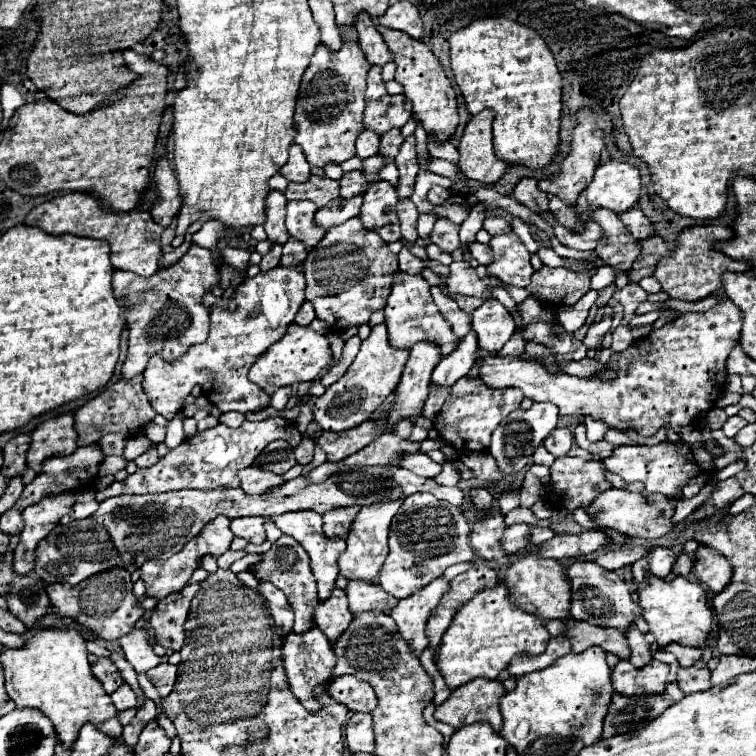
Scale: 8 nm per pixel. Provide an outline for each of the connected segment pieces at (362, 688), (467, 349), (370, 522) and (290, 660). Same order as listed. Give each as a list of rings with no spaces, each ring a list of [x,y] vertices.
[[[338,676],[328,684],[328,696],[344,704],[352,712],[372,712],[376,708],[376,696],[368,682],[360,682],[354,676]]]
[[[470,330],[464,338],[460,338],[456,350],[444,356],[432,372],[432,384],[438,386],[452,386],[456,380],[464,378],[472,364],[478,358],[478,342],[476,332]]]
[[[404,498],[392,500],[392,502],[376,502],[372,506],[362,506],[358,516],[354,518],[348,538],[346,538],[346,552],[338,558],[338,566],[340,566],[340,574],[346,576],[348,580],[360,578],[366,582],[378,582],[378,572],[380,566],[384,564],[384,558],[388,554],[388,530],[390,530],[390,522],[394,518],[394,514],[398,512],[398,508],[402,506]]]
[[[312,626],[304,634],[296,634],[296,632],[286,634],[282,644],[282,666],[288,676],[290,690],[294,692],[296,698],[300,698],[304,708],[308,708],[310,712],[320,710],[322,704],[314,700],[314,686],[318,684],[326,686],[332,678],[332,668],[336,666],[336,656],[332,652],[332,644],[328,642],[328,638],[324,638],[324,634],[316,626]]]

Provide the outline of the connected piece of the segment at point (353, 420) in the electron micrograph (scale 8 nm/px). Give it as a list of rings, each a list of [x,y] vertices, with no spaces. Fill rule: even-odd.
[[[386,324],[372,326],[370,336],[362,342],[358,356],[354,358],[354,362],[350,364],[346,374],[338,382],[328,386],[322,396],[312,398],[314,420],[322,426],[322,430],[340,432],[340,430],[348,430],[348,428],[364,422],[366,418],[370,418],[370,414],[398,386],[400,376],[402,376],[402,368],[408,362],[408,354],[410,354],[408,350],[400,350],[400,348],[390,346]]]

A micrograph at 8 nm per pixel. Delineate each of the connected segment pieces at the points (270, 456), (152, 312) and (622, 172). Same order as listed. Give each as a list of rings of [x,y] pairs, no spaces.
[[[276,440],[276,442],[268,444],[260,452],[260,456],[256,456],[256,462],[252,466],[262,468],[262,470],[270,470],[276,474],[284,474],[294,464],[296,464],[296,458],[294,458],[294,450],[290,448],[290,444],[286,440]]]
[[[190,244],[188,252],[172,266],[160,268],[150,278],[136,276],[132,282],[136,284],[136,300],[130,302],[130,312],[126,318],[128,330],[130,330],[130,342],[128,342],[128,356],[122,366],[122,376],[132,378],[144,372],[144,366],[154,354],[162,354],[166,362],[174,362],[180,358],[190,346],[200,344],[208,338],[210,330],[210,318],[208,310],[202,304],[204,294],[210,292],[210,286],[214,286],[220,278],[218,266],[214,264],[212,250],[200,248],[196,244]]]
[[[604,160],[594,172],[594,180],[578,198],[578,216],[584,212],[584,202],[590,208],[610,208],[618,214],[632,208],[640,198],[640,172],[636,166],[622,160]]]

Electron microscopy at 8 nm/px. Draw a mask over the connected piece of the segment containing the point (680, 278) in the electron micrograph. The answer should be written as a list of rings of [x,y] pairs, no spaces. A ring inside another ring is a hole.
[[[690,226],[690,228],[684,228],[678,234],[678,244],[670,252],[670,256],[662,256],[654,268],[654,278],[662,284],[662,292],[666,292],[668,298],[678,298],[678,300],[688,300],[688,302],[702,300],[710,294],[716,294],[722,288],[722,278],[720,278],[722,272],[726,272],[726,270],[748,270],[748,266],[744,262],[734,262],[726,254],[714,250],[714,242],[728,240],[728,238],[732,238],[732,228],[728,228],[728,226]]]

